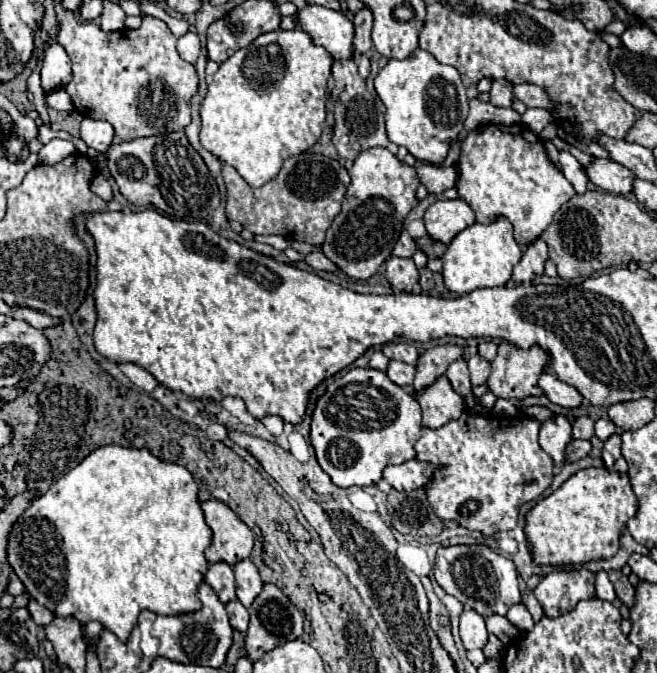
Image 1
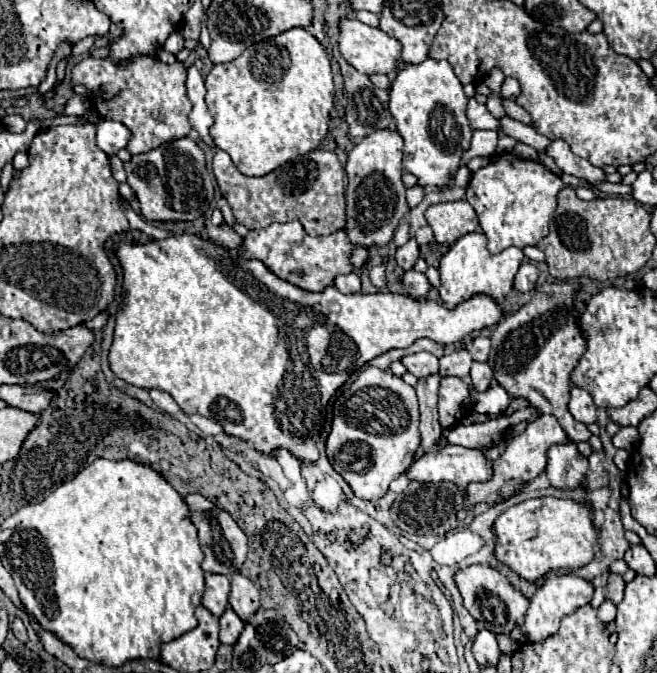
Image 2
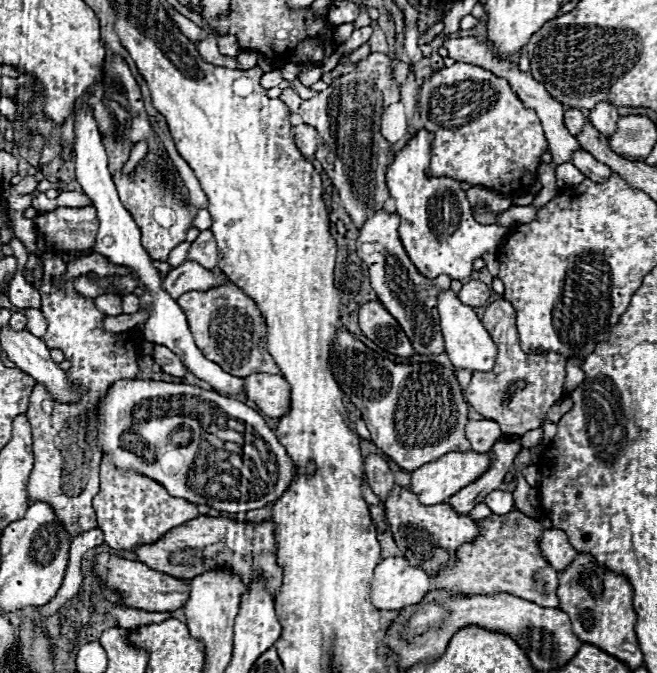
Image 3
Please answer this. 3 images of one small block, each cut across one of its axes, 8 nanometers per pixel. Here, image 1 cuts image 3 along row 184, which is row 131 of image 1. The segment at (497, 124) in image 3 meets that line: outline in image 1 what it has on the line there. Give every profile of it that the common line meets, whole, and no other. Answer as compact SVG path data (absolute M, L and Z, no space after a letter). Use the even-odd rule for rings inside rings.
M486 124L480 130L472 130L462 140L460 162L456 166L458 166L456 188L460 192L460 198L472 206L476 214L476 222L490 224L500 216L510 220L510 224L514 226L514 240L520 246L532 244L550 226L560 206L576 194L574 186L566 180L566 176L552 162L548 162L544 142L536 134L532 136L532 132L526 130L526 126L522 124L512 124L512 126Z

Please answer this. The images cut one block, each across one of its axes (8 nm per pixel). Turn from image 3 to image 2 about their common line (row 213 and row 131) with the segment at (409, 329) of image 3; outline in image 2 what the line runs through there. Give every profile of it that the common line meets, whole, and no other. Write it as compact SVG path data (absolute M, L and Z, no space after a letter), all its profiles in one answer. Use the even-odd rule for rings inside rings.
M376 130L362 138L348 154L346 162L346 226L342 228L354 246L386 246L404 214L410 210L402 184L402 138L398 132Z

